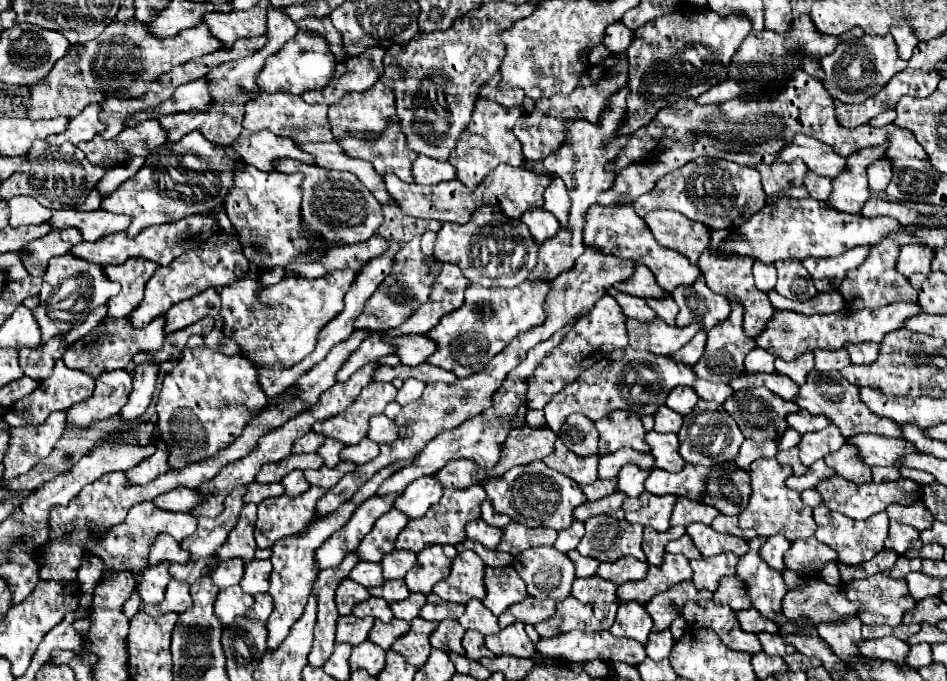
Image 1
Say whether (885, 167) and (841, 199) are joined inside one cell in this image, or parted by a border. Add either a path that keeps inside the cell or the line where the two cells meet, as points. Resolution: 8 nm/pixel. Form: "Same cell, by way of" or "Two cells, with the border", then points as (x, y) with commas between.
Two cells, with the border (873, 194), (867, 184), (867, 170), (868, 167), (872, 165), (872, 163), (881, 160), (881, 158), (884, 158)

